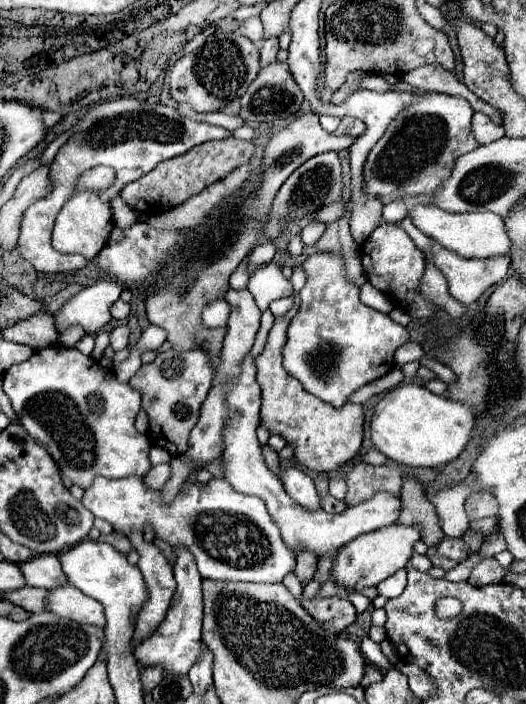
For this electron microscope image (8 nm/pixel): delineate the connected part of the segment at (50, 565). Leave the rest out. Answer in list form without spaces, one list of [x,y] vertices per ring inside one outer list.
[[[38,555],[26,563],[18,563],[18,567],[28,587],[54,589],[56,585],[64,585],[64,573],[56,555]]]

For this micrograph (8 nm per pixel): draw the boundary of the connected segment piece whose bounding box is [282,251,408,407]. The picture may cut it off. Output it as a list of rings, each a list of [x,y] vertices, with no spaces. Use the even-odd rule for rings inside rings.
[[[314,251],[306,261],[304,269],[308,275],[306,285],[298,293],[300,297],[300,311],[288,325],[286,333],[286,345],[282,349],[284,357],[284,369],[296,377],[302,387],[312,393],[314,397],[340,407],[346,403],[346,397],[354,391],[358,391],[362,385],[386,375],[394,369],[394,351],[408,341],[408,329],[394,323],[388,315],[364,305],[358,297],[358,285],[352,285],[346,277],[346,263],[342,253],[326,253],[326,251]]]

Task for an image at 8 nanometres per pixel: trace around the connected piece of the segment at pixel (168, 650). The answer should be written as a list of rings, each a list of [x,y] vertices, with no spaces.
[[[176,549],[176,563],[174,563],[174,579],[176,579],[176,591],[170,603],[170,609],[166,613],[166,619],[162,621],[162,627],[150,637],[150,641],[144,641],[144,645],[134,649],[134,657],[140,665],[152,667],[162,665],[166,673],[188,673],[188,669],[194,665],[198,653],[200,653],[200,629],[202,629],[202,589],[200,589],[200,573],[196,569],[196,561],[192,561],[192,555],[186,549]]]

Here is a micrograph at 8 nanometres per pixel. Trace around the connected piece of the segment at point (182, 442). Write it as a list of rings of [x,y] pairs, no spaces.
[[[170,349],[138,369],[138,373],[130,379],[130,387],[142,395],[142,409],[148,413],[146,437],[152,447],[166,449],[174,457],[188,451],[188,437],[198,423],[200,407],[208,395],[212,377],[214,369],[210,357],[202,349],[184,353]]]

